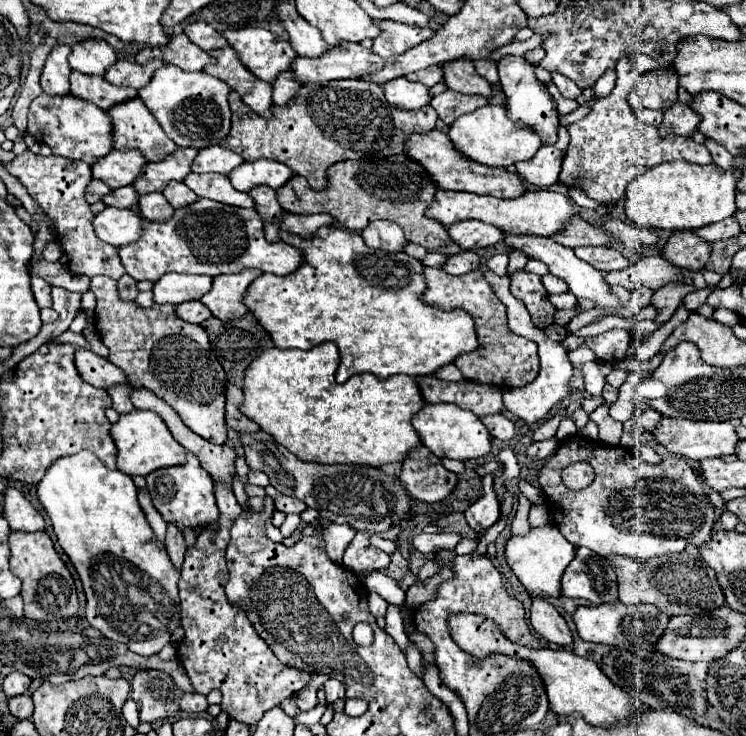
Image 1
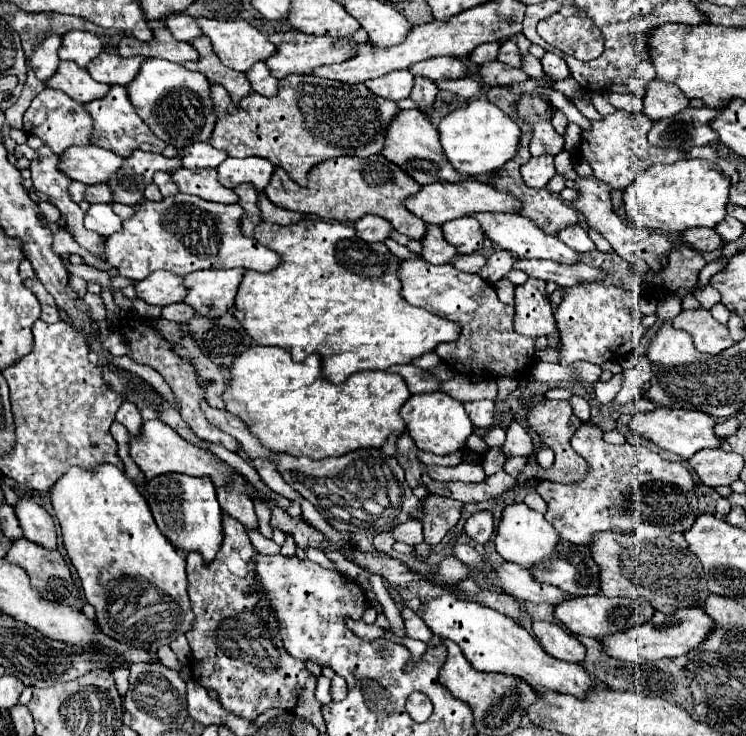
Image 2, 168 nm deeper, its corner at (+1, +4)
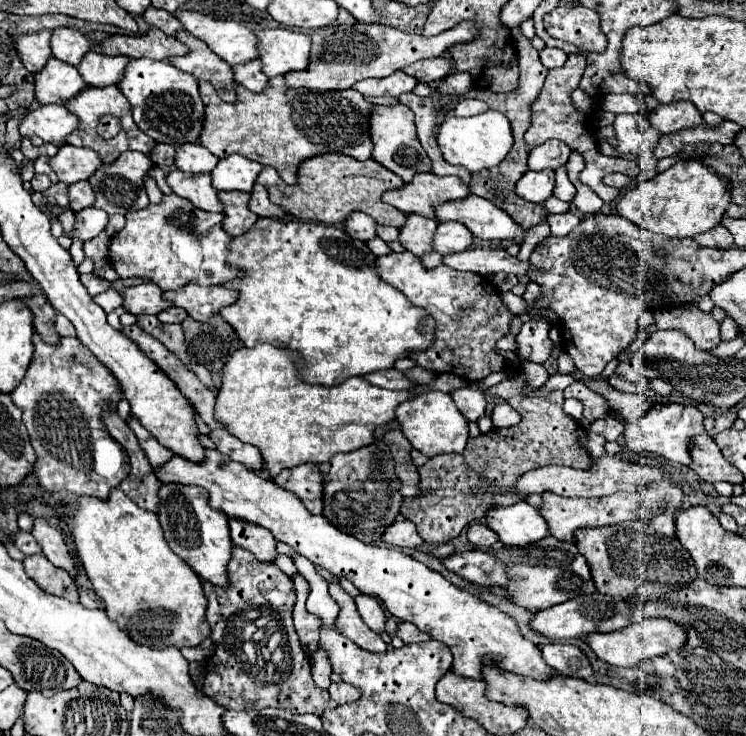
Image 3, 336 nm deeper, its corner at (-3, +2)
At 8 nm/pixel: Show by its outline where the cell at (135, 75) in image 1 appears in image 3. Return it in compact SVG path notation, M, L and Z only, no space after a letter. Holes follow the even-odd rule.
M90 51L88 57L82 59L82 65L78 65L78 71L82 73L84 81L92 87L108 87L118 85L124 77L124 69L128 67L130 57L118 55L110 57L104 53Z

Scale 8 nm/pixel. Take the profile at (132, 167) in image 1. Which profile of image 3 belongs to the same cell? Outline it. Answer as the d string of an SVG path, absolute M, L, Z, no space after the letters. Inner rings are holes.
M62 145L62 149L50 157L50 165L56 171L58 179L72 185L76 181L86 181L102 165L102 159L94 149Z

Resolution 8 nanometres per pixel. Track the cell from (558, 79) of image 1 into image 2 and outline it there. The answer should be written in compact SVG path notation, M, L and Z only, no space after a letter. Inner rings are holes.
M544 53L544 57L540 59L540 63L542 63L544 73L546 73L548 77L556 79L556 81L570 77L570 69L568 69L566 61L564 61L562 57L554 55L554 53Z

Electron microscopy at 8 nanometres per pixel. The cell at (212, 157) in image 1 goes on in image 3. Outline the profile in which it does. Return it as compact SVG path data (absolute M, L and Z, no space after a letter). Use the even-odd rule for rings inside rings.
M186 143L176 149L176 167L186 173L206 173L218 165L218 157L198 143Z

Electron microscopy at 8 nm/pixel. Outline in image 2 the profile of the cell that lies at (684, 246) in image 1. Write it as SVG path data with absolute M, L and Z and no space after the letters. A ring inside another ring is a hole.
M694 227L690 231L684 231L684 243L688 243L690 247L694 247L696 251L710 253L710 251L718 249L724 241L722 241L722 237L714 229Z

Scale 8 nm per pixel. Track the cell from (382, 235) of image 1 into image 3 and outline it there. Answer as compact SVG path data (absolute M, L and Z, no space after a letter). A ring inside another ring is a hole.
M352 213L344 223L344 231L354 239L370 241L376 237L376 221L366 213Z

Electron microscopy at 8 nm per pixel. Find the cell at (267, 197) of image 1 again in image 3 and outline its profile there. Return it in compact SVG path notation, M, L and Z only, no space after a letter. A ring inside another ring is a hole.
M222 191L220 197L222 197L222 203L226 205L226 209L224 209L226 217L224 217L222 225L232 237L238 237L238 235L246 233L258 221L258 215L252 213L250 207L248 207L250 193Z

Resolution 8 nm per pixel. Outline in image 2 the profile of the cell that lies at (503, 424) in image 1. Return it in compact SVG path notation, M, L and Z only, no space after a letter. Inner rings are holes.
M468 401L464 403L464 409L474 423L474 427L490 429L496 425L496 413L494 413L494 401Z

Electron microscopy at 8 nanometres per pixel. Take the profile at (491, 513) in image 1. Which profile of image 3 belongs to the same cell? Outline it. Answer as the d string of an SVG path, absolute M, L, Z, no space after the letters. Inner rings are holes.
M472 523L468 527L468 539L476 547L490 547L498 541L498 535L486 523Z

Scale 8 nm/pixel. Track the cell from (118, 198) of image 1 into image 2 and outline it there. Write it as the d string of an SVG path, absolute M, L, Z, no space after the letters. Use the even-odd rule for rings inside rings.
M96 183L96 185L90 185L86 189L84 201L88 201L88 203L112 203L112 193L106 187L106 183Z

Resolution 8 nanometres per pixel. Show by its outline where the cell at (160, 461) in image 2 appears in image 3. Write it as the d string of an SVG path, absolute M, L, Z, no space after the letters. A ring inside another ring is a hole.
M206 449L206 457L200 463L172 455L162 467L154 469L154 475L162 483L204 487L214 509L224 511L228 517L266 527L272 531L276 541L288 543L314 565L320 565L338 577L348 577L362 593L380 597L390 615L414 623L420 631L430 633L432 639L438 639L450 647L454 655L454 673L470 679L482 679L486 657L494 657L498 669L508 673L526 675L538 681L556 677L556 669L544 663L540 649L522 637L516 621L510 615L502 613L494 605L484 603L468 591L454 587L440 573L428 569L410 555L404 555L392 547L366 545L356 537L338 531L334 525L330 525L330 521L326 521L326 517L310 515L298 497L274 481L262 479L220 451Z

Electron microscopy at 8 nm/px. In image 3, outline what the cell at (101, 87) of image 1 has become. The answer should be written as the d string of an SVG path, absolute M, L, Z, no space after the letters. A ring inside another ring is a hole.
M52 57L46 69L42 69L42 73L36 73L34 77L36 77L36 99L42 105L66 103L88 87L76 67L66 65L56 57Z

